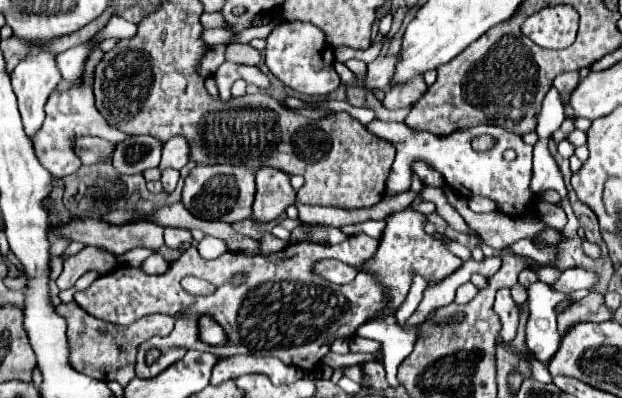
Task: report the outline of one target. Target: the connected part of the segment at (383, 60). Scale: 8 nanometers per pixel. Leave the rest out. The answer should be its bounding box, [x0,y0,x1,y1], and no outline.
[361,54,399,88]

